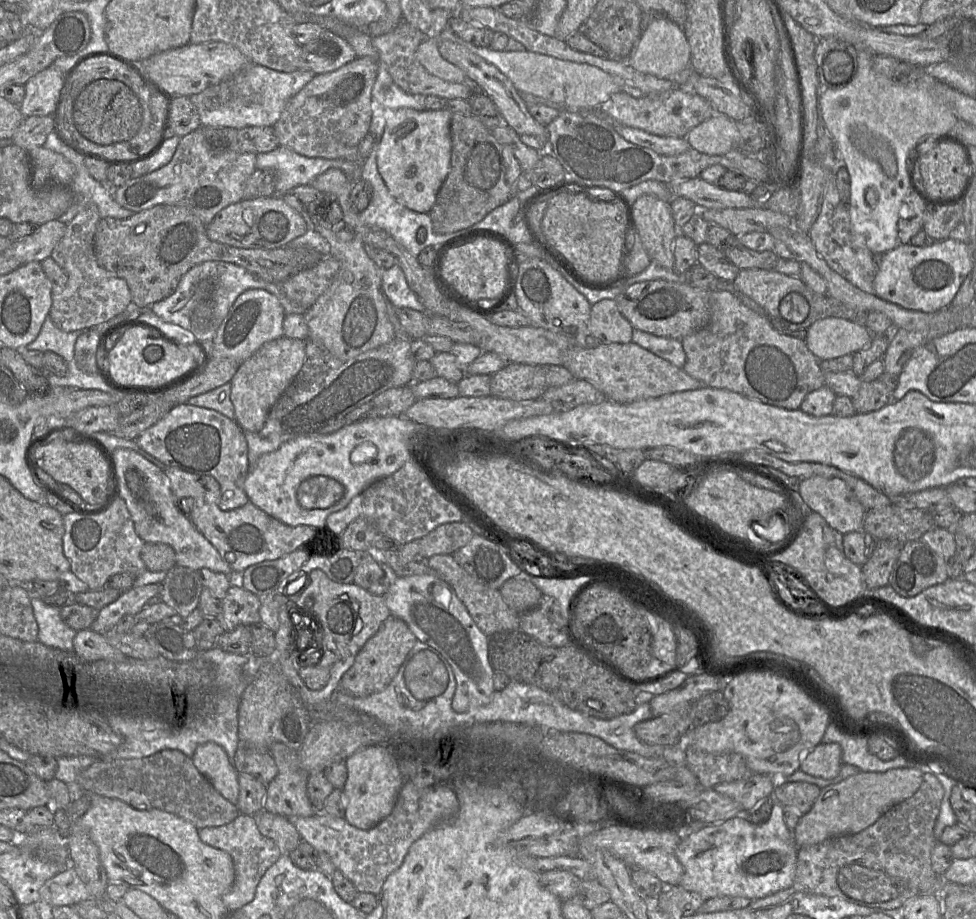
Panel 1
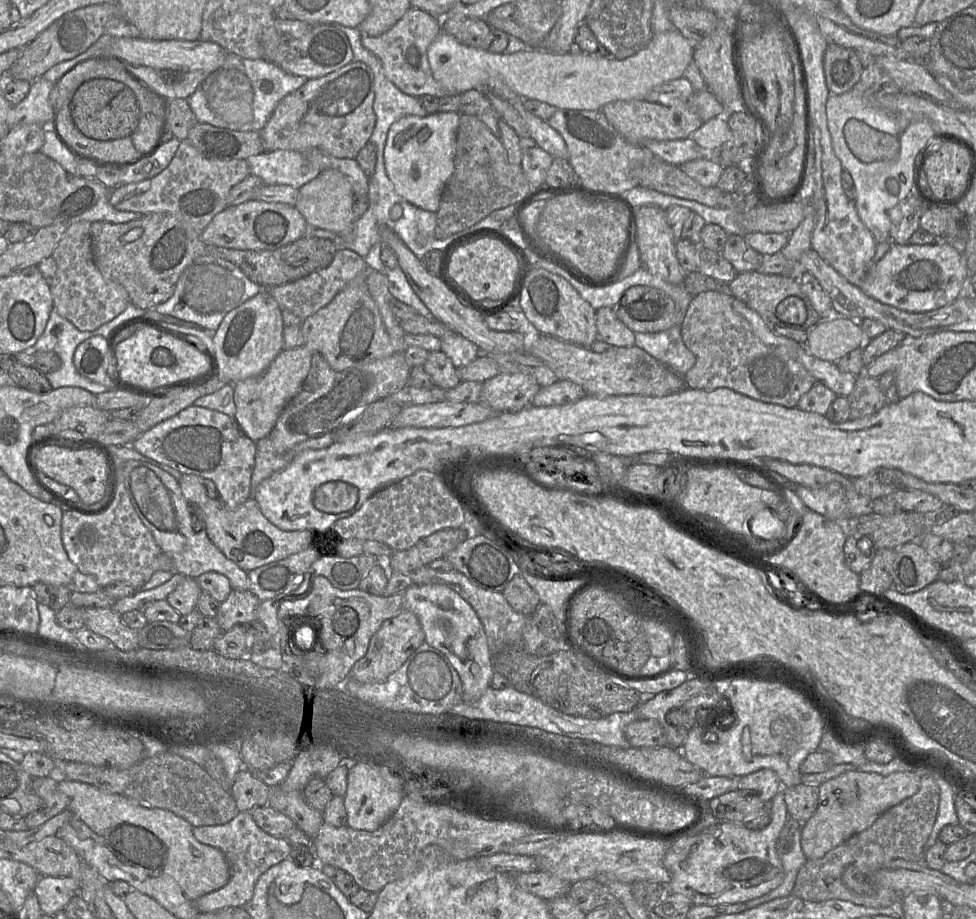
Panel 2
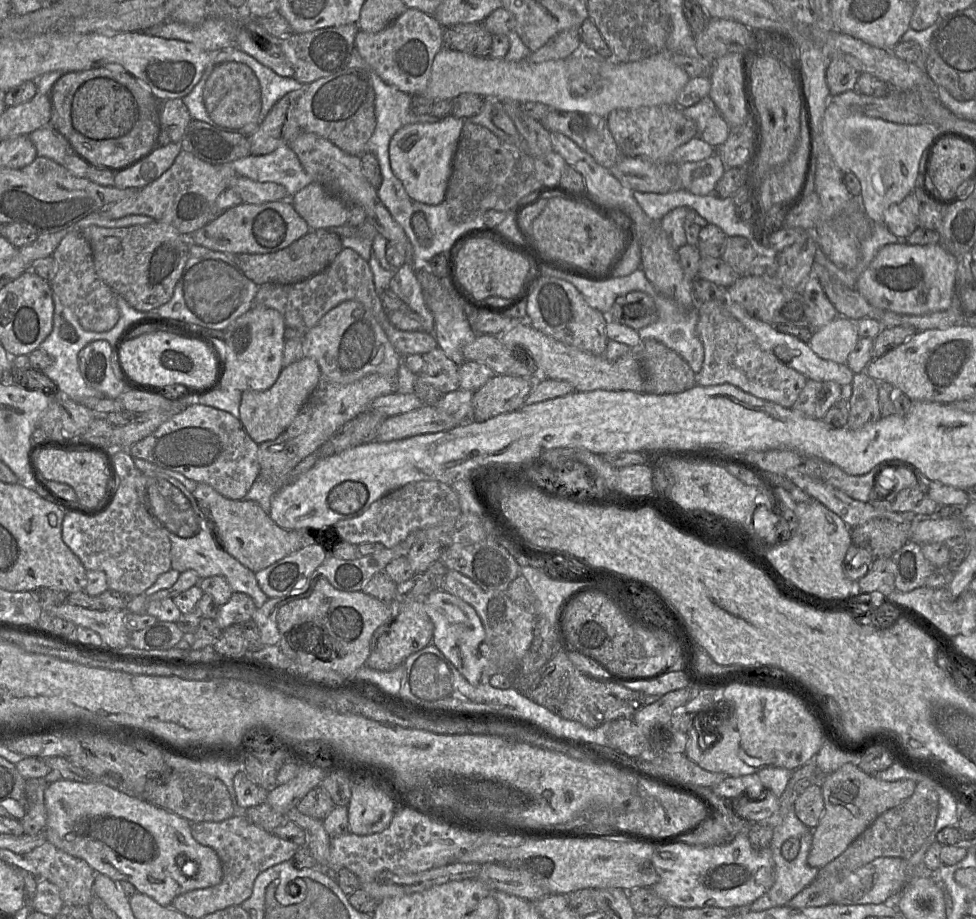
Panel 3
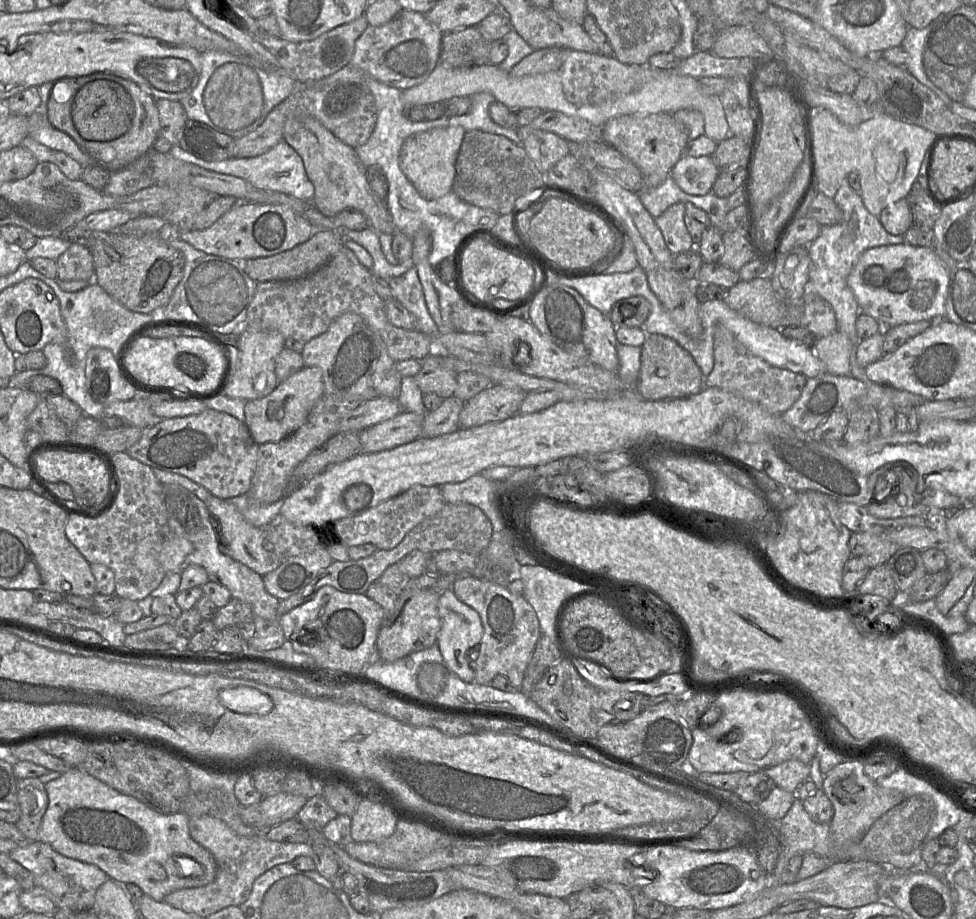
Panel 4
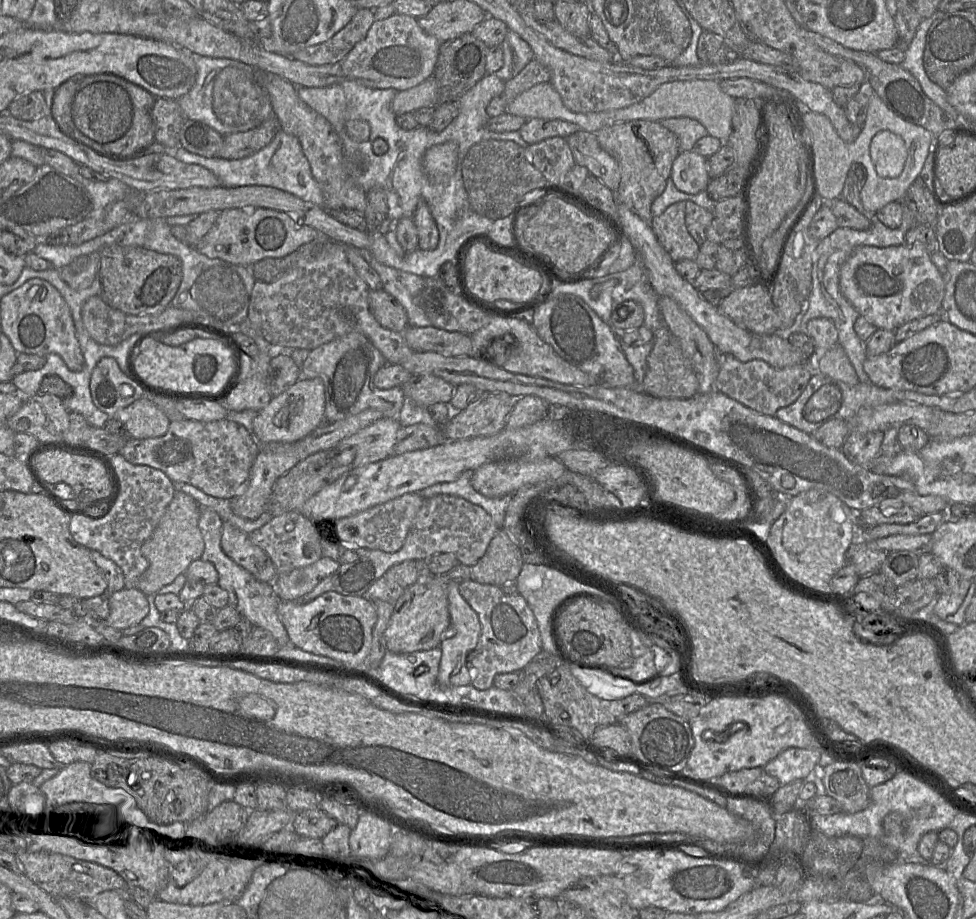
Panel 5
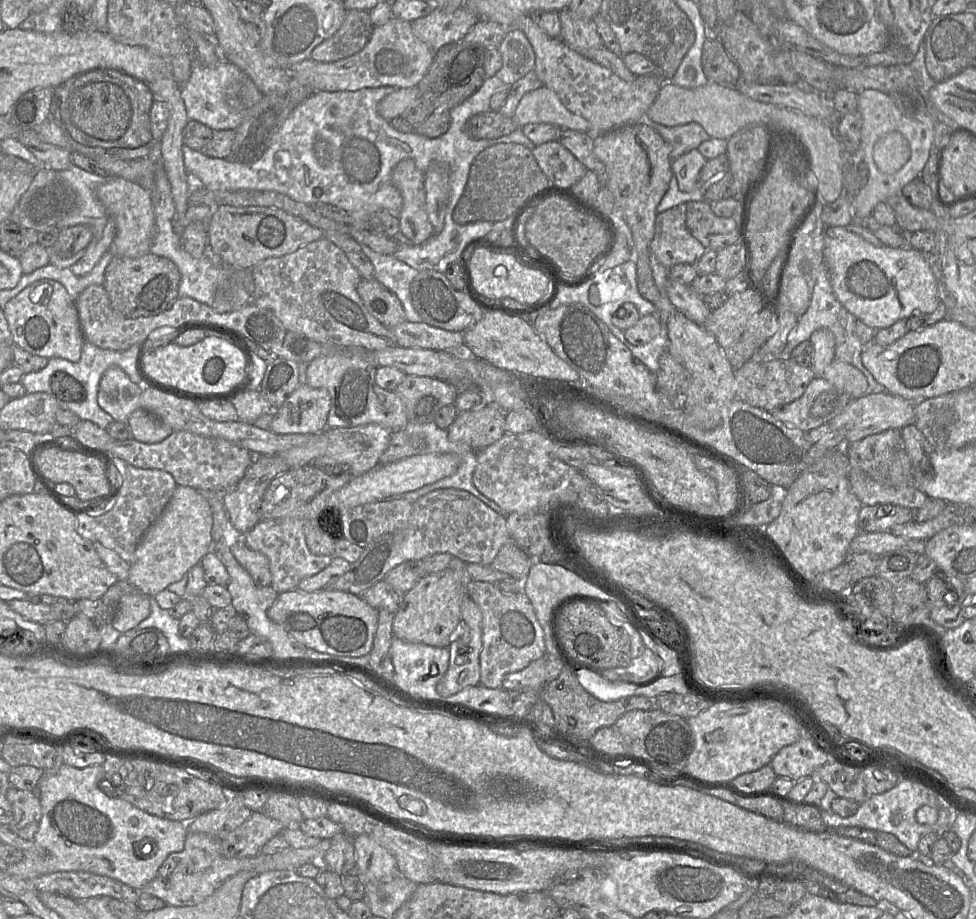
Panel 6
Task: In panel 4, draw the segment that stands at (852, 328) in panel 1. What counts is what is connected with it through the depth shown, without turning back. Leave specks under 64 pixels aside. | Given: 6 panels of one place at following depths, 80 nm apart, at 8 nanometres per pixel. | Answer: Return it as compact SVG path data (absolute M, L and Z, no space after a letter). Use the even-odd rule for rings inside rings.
M836 332L815 340L816 356L824 363L827 373L838 376L850 375L850 354L853 342L842 332Z

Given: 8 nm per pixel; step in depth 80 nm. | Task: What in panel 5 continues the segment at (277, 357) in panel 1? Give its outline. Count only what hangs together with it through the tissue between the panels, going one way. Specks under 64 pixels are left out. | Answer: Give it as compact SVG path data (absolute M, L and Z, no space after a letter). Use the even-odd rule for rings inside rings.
M320 378L298 379L296 383L259 411L253 420L253 435L262 444L293 443L303 439L325 422L325 386Z

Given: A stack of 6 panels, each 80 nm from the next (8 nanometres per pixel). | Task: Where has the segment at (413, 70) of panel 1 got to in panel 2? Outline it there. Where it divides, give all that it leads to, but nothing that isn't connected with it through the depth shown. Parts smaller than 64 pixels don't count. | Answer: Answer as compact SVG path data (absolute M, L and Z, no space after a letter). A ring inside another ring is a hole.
M410 7L388 31L376 37L362 35L361 42L380 60L386 77L402 92L415 97L431 95L441 98L448 94L432 76L427 57L430 44L441 31L442 19L433 17L426 11Z

